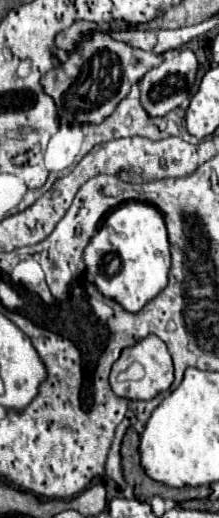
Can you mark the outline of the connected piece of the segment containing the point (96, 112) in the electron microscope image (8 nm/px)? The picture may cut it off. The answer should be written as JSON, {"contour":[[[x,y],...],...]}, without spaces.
{"contour":[[[93,32],[89,34],[83,44],[69,54],[67,62],[59,62],[45,78],[43,86],[45,92],[55,100],[57,112],[61,120],[67,122],[79,122],[79,124],[101,124],[105,118],[109,118],[115,110],[115,106],[129,94],[129,88],[139,82],[151,68],[155,68],[163,60],[163,54],[155,52],[145,52],[145,50],[135,50],[123,42],[113,40],[109,34],[103,32]]]}

